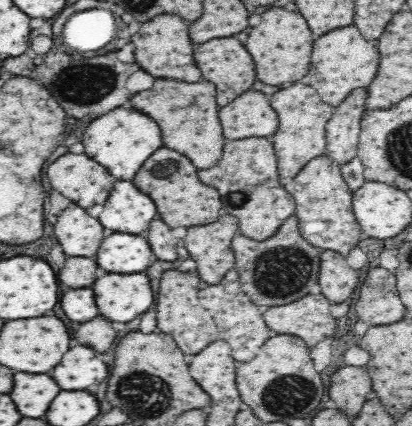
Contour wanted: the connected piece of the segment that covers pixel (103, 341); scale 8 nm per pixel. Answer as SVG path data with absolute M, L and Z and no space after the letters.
M95 317L87 323L81 323L73 335L81 345L89 345L97 349L97 353L105 353L115 345L117 331L111 327L111 321L105 317Z

